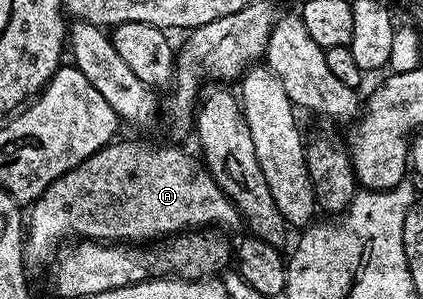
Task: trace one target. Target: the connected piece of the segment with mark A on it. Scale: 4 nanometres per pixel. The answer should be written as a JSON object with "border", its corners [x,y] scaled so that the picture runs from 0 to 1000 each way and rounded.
{"border":[[[284,472],[187,542],[73,679],[76,706],[61,716],[61,849],[73,873],[121,866],[173,789],[229,809],[350,816],[435,773],[563,742],[556,689],[470,525],[452,528],[416,488]]]}

